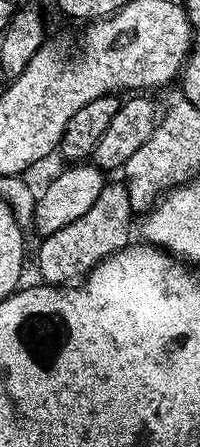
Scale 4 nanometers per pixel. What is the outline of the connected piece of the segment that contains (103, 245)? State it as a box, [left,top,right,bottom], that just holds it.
[36,183,134,286]

